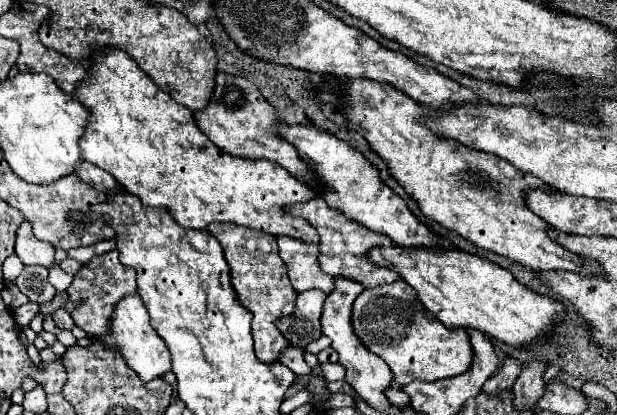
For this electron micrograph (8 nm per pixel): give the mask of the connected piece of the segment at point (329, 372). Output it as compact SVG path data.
M322 364L322 372L324 372L324 378L328 382L334 382L334 380L344 380L346 376L346 370L342 364Z

